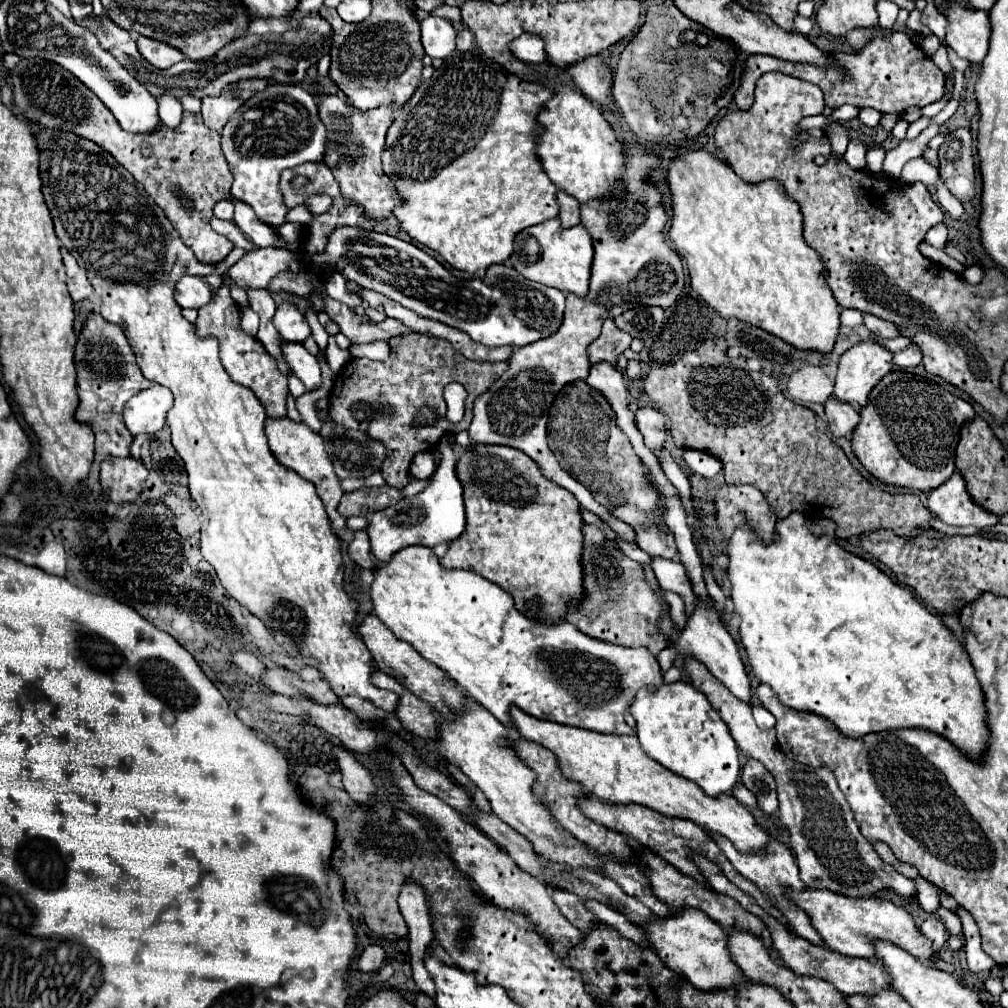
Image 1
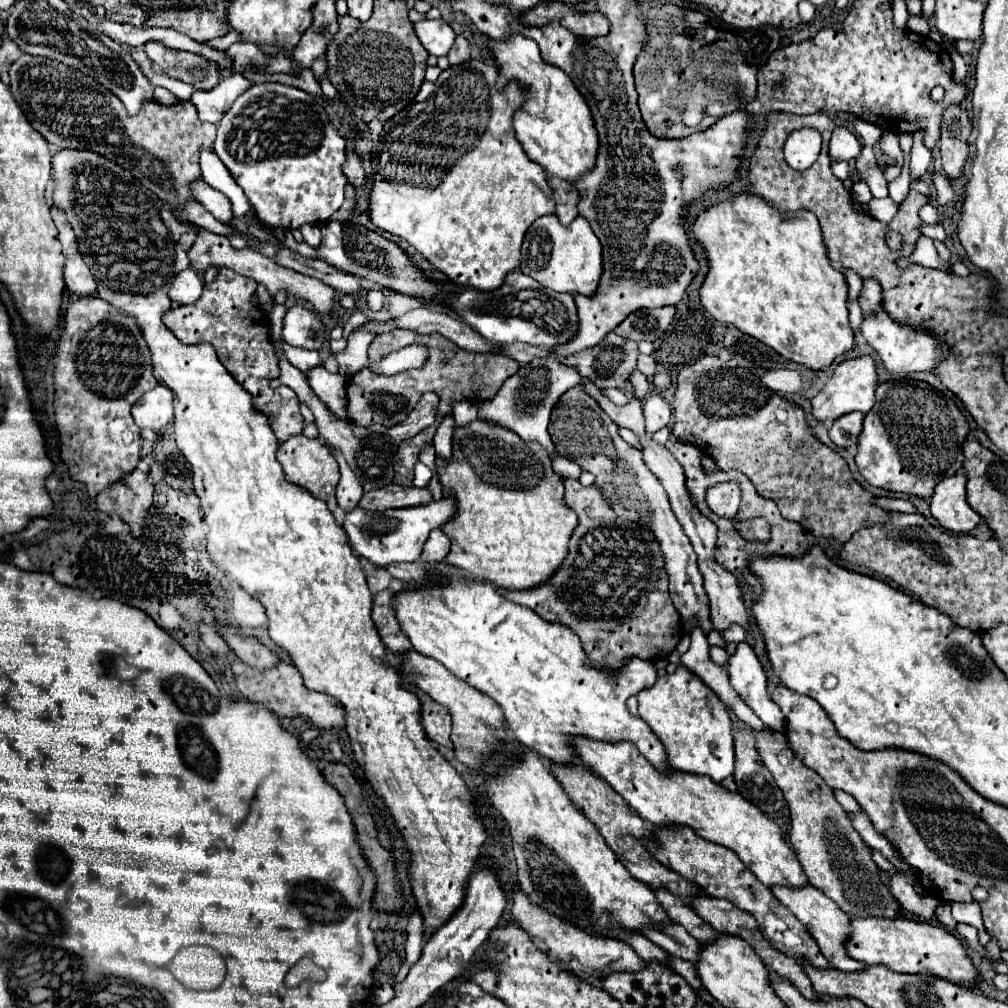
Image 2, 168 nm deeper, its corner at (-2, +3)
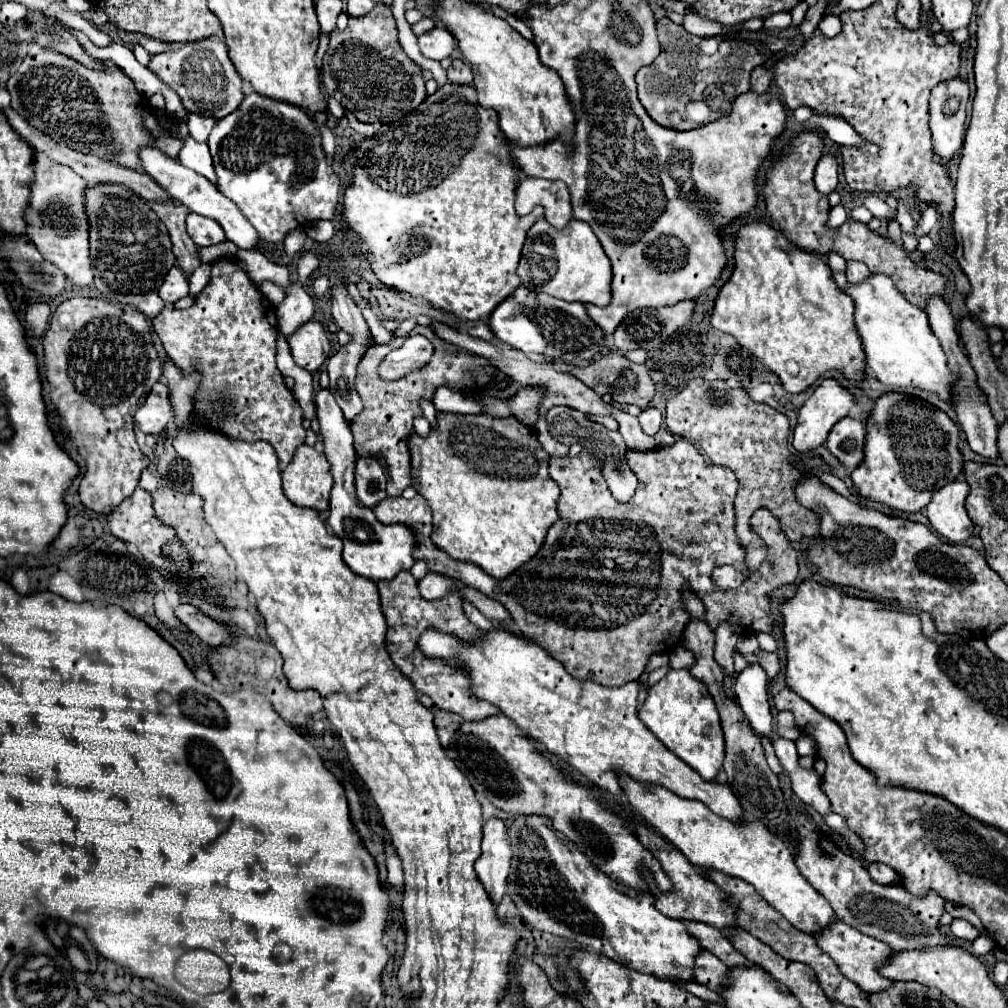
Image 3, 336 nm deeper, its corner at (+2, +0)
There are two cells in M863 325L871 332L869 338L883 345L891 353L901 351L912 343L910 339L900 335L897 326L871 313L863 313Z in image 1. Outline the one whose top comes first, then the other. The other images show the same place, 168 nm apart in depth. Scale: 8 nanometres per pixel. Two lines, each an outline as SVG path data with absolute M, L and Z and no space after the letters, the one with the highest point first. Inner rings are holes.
M863 313L863 325L866 326L868 331L879 335L884 338L895 338L899 337L900 333L898 332L897 326L891 324L889 321L884 321L876 315L871 313Z
M871 332L869 338L883 345L883 347L885 347L885 349L887 349L891 353L901 351L902 349L908 347L910 343L912 343L910 339L908 339L907 337L902 337L901 335L895 338L884 338Z

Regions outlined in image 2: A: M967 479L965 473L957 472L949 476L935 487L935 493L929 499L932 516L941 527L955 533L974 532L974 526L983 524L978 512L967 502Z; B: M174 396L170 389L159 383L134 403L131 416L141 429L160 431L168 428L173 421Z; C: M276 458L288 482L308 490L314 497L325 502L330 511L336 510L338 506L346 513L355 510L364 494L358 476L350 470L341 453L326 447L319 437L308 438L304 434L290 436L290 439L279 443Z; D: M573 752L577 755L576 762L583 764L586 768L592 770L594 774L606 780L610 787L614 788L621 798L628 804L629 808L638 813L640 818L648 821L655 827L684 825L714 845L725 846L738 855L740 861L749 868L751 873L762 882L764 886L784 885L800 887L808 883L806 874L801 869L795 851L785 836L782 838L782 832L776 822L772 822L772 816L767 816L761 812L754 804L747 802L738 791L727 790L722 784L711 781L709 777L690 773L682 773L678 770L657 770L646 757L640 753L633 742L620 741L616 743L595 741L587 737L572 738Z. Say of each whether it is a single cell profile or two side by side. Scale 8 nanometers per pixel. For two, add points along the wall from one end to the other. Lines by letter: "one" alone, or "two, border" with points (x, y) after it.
A: one
B: one
C: two, border (333, 451), (332, 454), (337, 462), (340, 475), (334, 493), (338, 505)
D: one

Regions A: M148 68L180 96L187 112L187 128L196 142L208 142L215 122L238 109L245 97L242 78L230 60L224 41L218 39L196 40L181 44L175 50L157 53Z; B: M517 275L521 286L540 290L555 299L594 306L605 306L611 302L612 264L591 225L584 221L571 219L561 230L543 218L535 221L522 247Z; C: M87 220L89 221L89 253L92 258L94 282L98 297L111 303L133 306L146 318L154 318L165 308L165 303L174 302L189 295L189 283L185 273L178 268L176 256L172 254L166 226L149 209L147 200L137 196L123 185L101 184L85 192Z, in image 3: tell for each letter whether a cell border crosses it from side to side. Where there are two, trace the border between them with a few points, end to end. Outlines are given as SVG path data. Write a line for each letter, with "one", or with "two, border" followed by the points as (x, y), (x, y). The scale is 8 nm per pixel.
A: two, border (187, 114), (190, 112), (203, 113), (215, 121)
B: one
C: two, border (176, 266), (173, 265), (168, 270), (157, 289), (157, 293), (165, 302)

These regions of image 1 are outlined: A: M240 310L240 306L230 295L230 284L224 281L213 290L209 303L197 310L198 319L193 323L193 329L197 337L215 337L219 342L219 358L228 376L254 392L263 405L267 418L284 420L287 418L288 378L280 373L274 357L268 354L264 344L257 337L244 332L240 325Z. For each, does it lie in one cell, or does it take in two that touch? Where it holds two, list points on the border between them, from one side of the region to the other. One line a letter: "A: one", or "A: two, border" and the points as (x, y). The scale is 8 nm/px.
A: one

